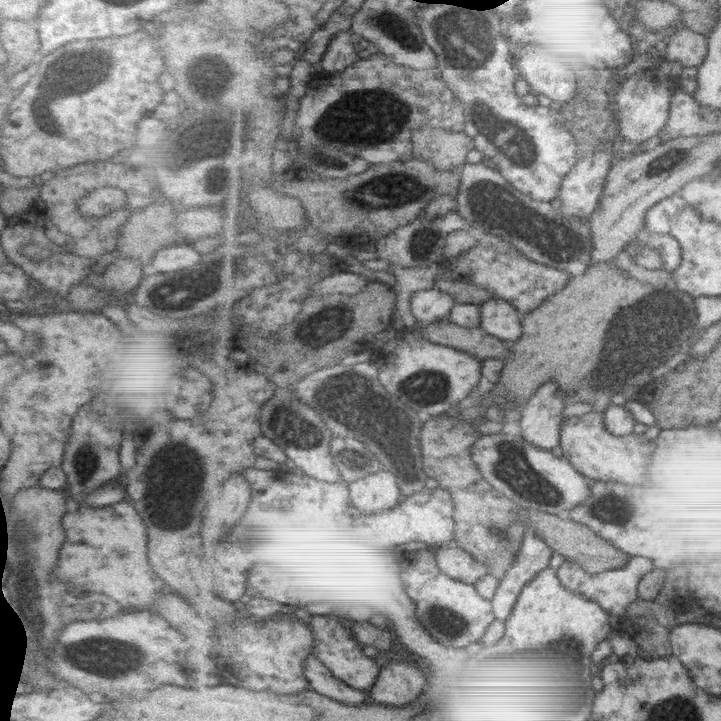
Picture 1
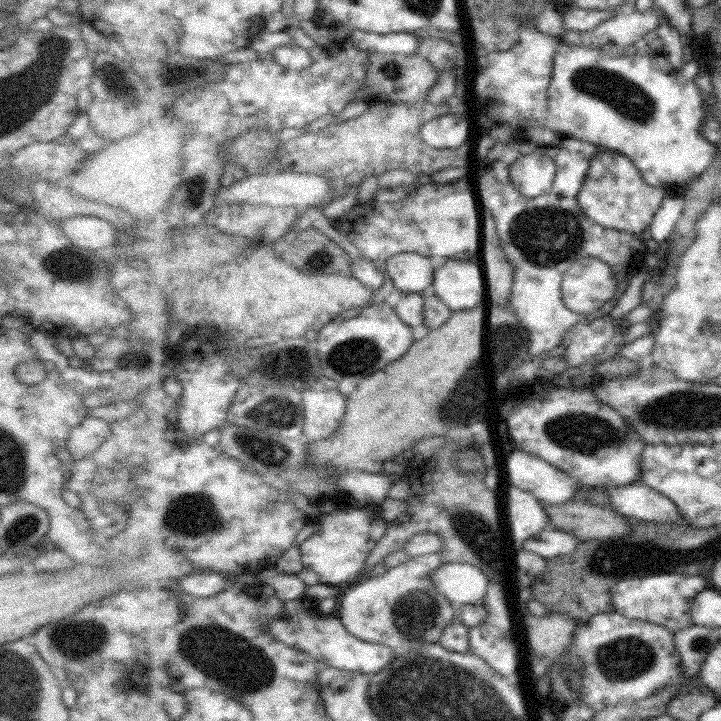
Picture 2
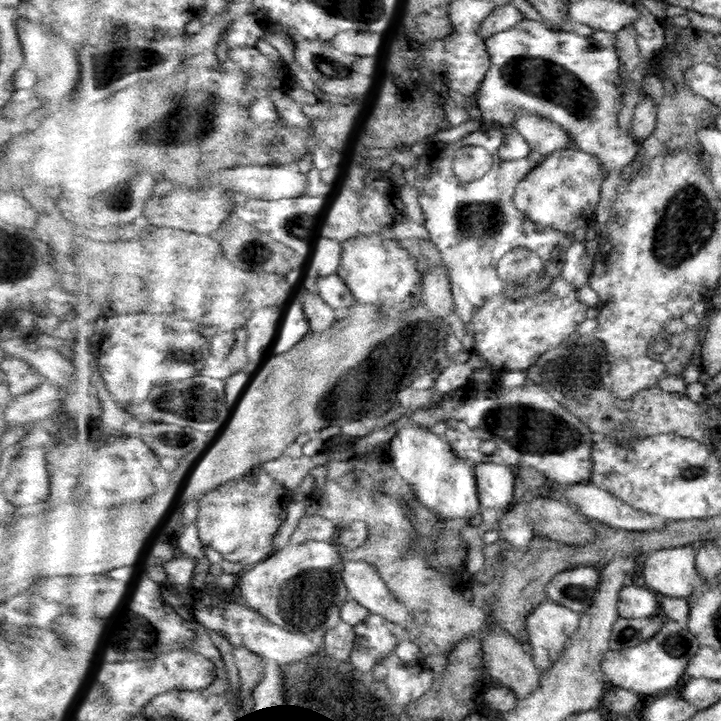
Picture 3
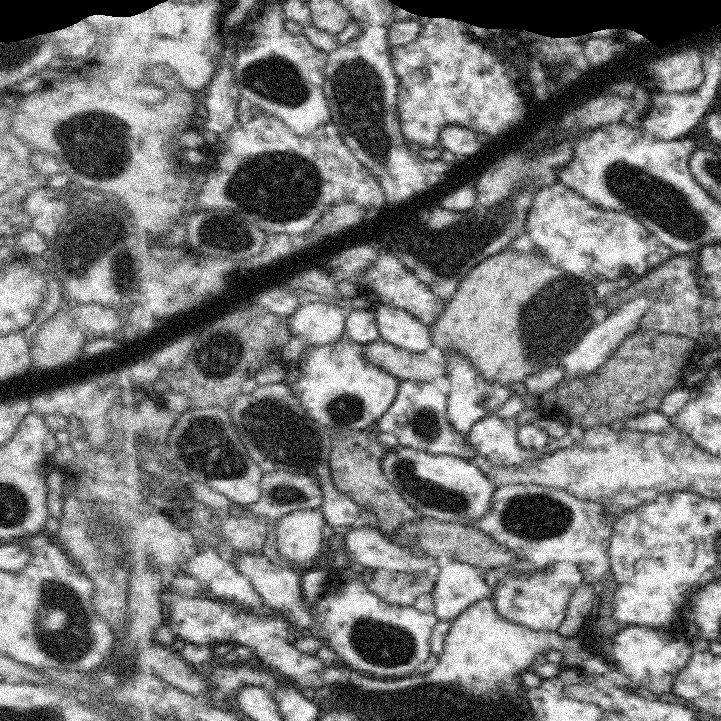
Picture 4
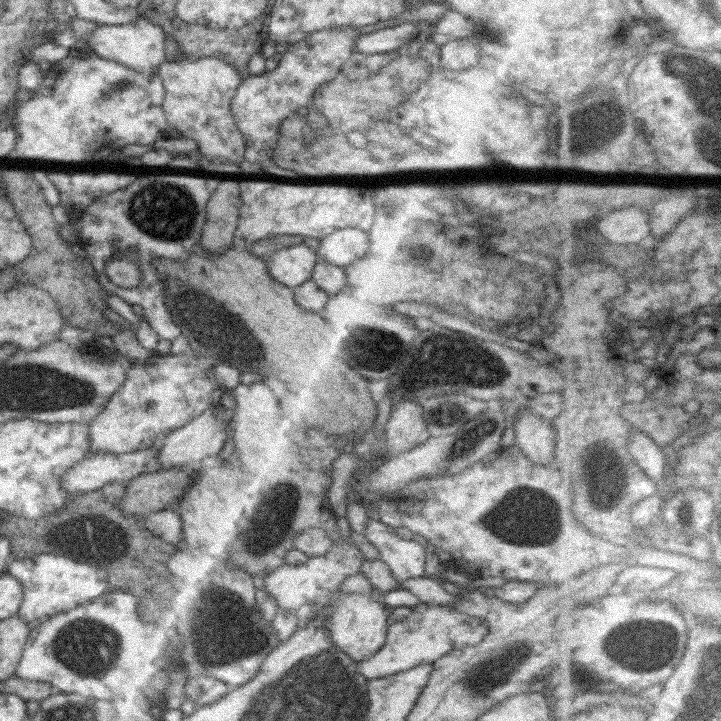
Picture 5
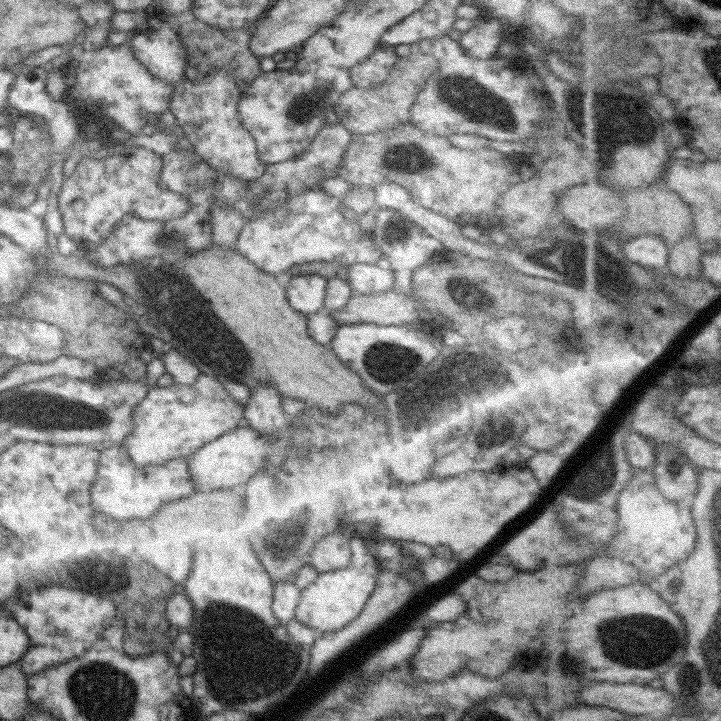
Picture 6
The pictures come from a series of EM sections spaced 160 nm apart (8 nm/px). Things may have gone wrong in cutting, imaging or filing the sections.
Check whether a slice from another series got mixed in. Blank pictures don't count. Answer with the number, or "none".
none

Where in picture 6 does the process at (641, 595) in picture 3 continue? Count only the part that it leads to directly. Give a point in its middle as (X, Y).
(0, 643)

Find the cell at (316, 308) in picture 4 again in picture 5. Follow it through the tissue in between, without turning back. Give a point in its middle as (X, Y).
(339, 248)

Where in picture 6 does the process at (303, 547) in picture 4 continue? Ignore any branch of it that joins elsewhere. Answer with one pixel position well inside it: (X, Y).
(409, 460)

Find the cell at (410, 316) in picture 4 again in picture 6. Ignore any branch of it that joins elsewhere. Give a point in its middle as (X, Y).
(305, 293)

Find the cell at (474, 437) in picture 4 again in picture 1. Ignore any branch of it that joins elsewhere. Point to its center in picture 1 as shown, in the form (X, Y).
(587, 442)

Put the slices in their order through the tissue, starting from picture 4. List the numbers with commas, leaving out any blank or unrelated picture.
4, 1, 6, 5, 2, 3

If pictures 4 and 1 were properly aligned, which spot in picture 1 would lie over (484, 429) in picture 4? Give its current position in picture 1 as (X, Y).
(568, 419)

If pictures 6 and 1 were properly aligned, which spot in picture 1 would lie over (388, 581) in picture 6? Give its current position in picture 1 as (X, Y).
(400, 590)

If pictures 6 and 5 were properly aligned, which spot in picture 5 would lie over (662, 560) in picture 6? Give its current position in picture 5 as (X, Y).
(674, 571)

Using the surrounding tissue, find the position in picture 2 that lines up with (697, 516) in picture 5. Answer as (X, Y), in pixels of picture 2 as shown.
(21, 514)

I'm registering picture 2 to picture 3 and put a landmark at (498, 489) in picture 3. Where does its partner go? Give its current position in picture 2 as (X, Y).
(569, 501)

